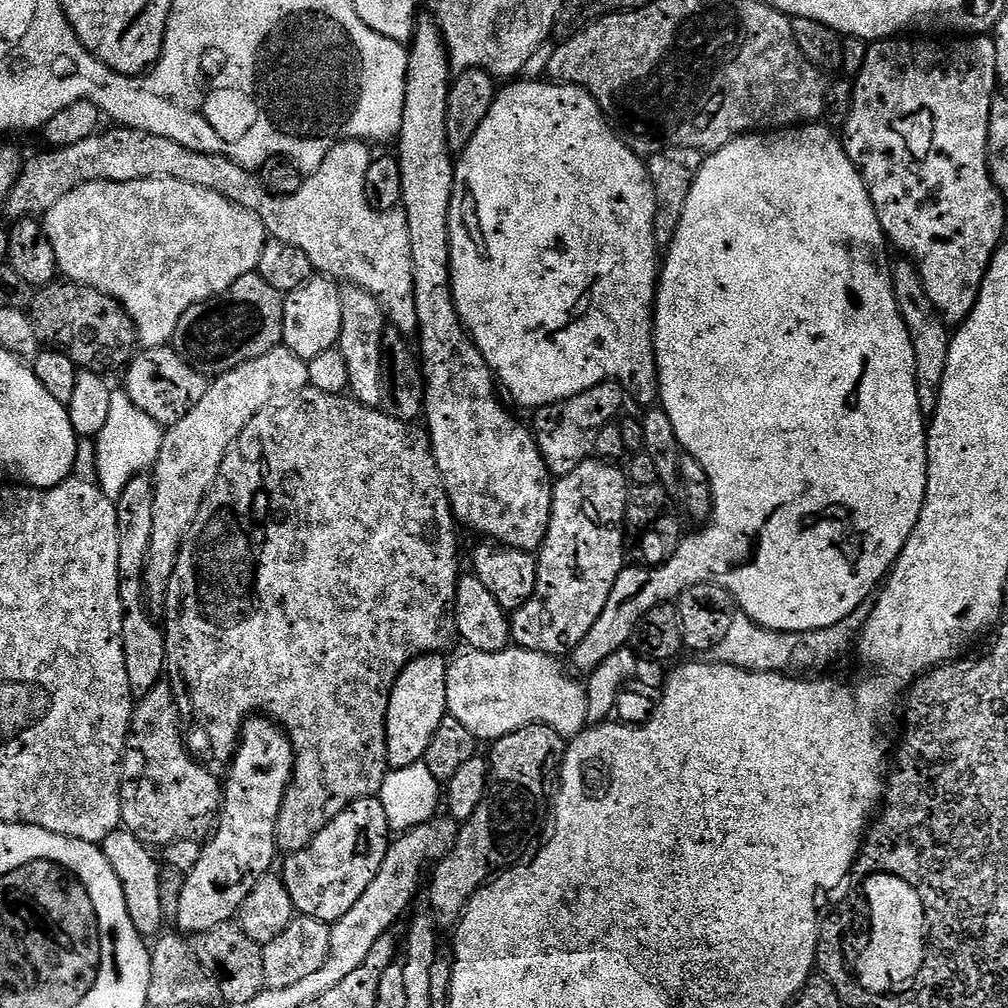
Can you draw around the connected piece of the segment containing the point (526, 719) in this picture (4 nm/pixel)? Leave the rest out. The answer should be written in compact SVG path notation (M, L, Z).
M509 646L498 650L497 652L478 652L475 650L464 650L461 656L451 657L448 665L448 673L446 674L446 702L448 703L448 715L452 716L458 722L462 722L462 726L466 726L466 730L470 730L475 734L477 741L484 742L495 742L503 738L506 734L511 732L517 732L520 728L525 728L531 724L545 724L554 729L559 736L565 738L575 738L584 731L585 728L589 727L590 721L588 717L587 708L587 687L583 683L576 681L562 665L556 661L555 655L547 652L535 652L529 648L521 648L519 646Z

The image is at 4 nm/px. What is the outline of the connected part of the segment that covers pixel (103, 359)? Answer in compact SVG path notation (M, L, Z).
M67 278L39 289L30 303L30 315L36 322L41 341L64 352L77 366L123 369L131 361L138 344L134 322L119 300Z

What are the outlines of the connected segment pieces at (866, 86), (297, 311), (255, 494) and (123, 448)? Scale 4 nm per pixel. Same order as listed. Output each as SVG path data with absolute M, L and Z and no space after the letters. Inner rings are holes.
M976 34L973 40L956 40L953 44L935 44L932 40L900 40L904 38L889 38L886 40L877 40L868 49L868 57L866 58L866 66L862 66L862 70L855 73L854 83L855 92L853 94L852 108L851 112L847 116L846 126L848 126L848 140L846 136L846 147L848 150L848 157L855 160L857 168L860 169L860 174L864 178L865 184L868 186L868 193L870 198L874 202L876 207L876 213L880 219L880 223L884 226L884 231L886 233L887 239L891 241L893 245L897 244L900 248L905 248L910 255L916 259L916 264L918 267L918 274L922 279L924 279L924 285L926 290L930 294L930 298L934 302L934 306L938 309L941 316L944 317L945 321L949 325L956 326L959 325L960 321L965 320L970 314L970 310L974 310L976 305L976 299L980 293L980 287L984 281L984 275L986 270L990 266L992 261L992 256L995 254L997 248L1000 247L1002 241L1005 239L1004 236L1004 200L1006 200L1005 193L1001 192L997 188L996 183L992 180L992 172L988 168L988 135L990 134L990 106L992 105L992 97L997 95L998 92L998 77L996 74L996 42L995 39L986 37L984 34Z
M314 274L310 279L298 286L298 290L287 293L284 296L284 342L283 347L288 348L298 358L303 360L313 360L318 358L318 354L337 347L340 343L342 334L342 310L344 309L344 292L339 288L335 279L329 278L324 274Z
M311 386L304 389L303 392L296 393L295 396L277 403L270 408L263 408L261 412L254 417L246 426L246 430L236 438L236 443L228 452L228 456L222 462L222 470L220 477L216 479L216 484L208 492L208 496L204 499L204 504L198 510L198 514L192 523L192 529L185 535L183 544L180 545L180 553L175 562L174 574L168 587L165 589L164 602L166 602L166 620L170 624L201 624L204 628L196 628L193 632L176 632L171 633L170 638L166 639L166 650L168 651L168 667L167 675L170 677L170 683L179 699L182 701L183 707L192 715L192 720L196 723L198 731L204 735L206 743L212 747L214 755L224 758L226 762L231 761L233 753L238 747L238 735L244 727L244 721L249 719L250 715L266 710L264 708L272 706L280 710L284 710L285 714L290 716L290 724L292 728L291 737L293 745L296 749L296 771L292 781L291 788L284 798L284 805L280 807L280 821L276 827L276 835L278 837L278 848L281 853L291 854L308 847L315 836L320 833L324 827L334 818L338 818L338 814L342 814L342 810L346 810L346 806L350 806L350 802L361 800L363 796L376 796L379 793L385 776L390 771L388 762L388 747L386 746L386 718L388 717L388 696L392 693L392 687L396 685L396 679L400 676L408 664L409 660L415 660L421 654L432 654L447 642L456 632L456 618L454 609L456 607L456 581L461 575L460 560L456 557L456 524L452 521L454 517L454 509L449 501L448 492L444 488L444 477L440 475L438 466L436 465L436 455L432 453L431 435L423 427L415 428L415 423L409 422L407 419L401 419L399 415L392 414L387 416L381 409L376 406L369 406L360 403L355 398L349 398L347 395L326 394L319 392L317 388Z
M113 391L110 418L96 437L98 483L105 494L119 498L136 476L147 473L160 459L165 429L150 413L145 412L127 391Z

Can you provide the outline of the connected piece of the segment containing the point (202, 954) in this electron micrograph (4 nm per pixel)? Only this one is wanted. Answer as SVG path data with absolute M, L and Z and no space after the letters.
M229 922L222 926L214 926L214 930L195 933L194 953L201 965L207 970L217 975L220 981L220 994L225 1001L229 1000L232 1004L247 1006L255 996L259 996L265 991L266 981L264 979L264 954L261 945L255 944L245 932L240 929L239 923Z

